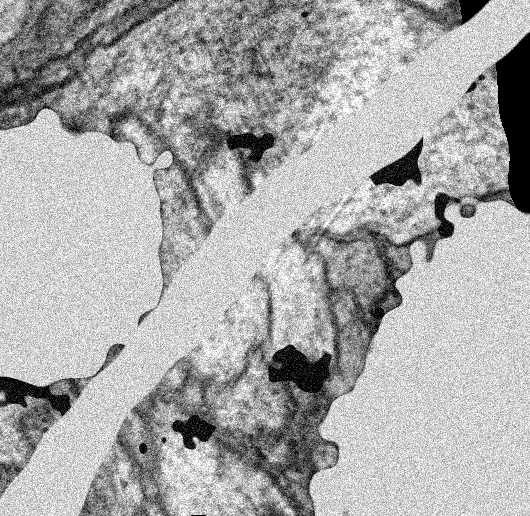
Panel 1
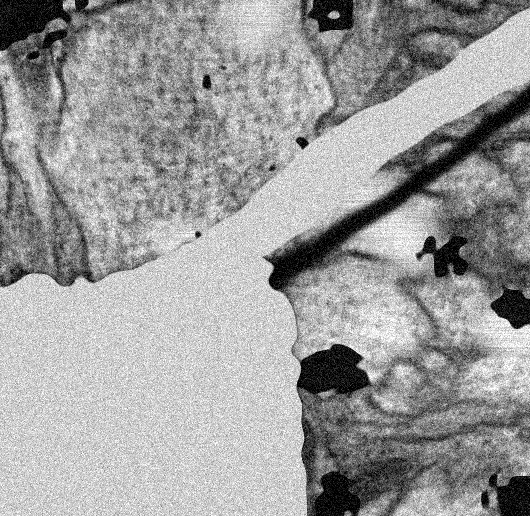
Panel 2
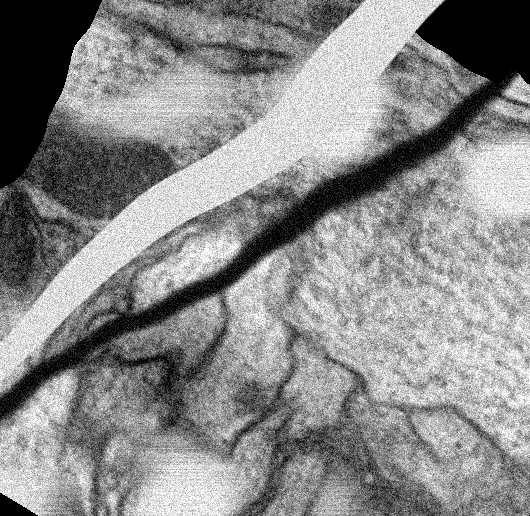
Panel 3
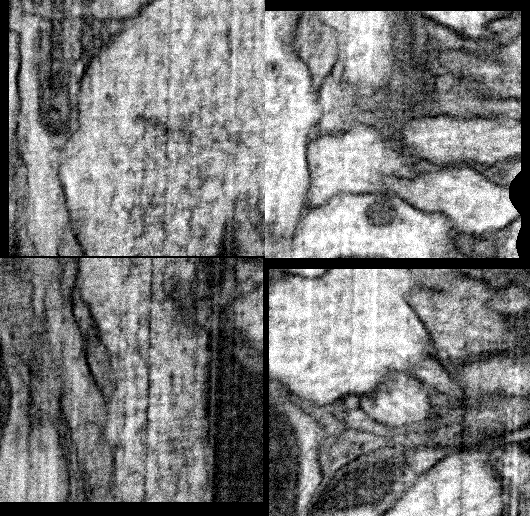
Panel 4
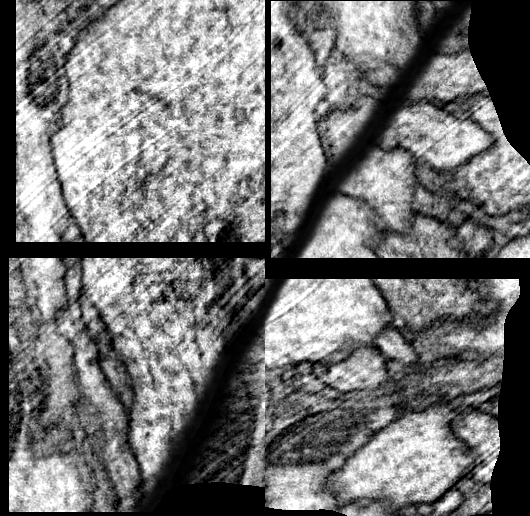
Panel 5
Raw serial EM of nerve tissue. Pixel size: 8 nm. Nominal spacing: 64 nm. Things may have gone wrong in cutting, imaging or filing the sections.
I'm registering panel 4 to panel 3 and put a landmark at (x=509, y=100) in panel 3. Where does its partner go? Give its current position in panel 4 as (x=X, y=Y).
(x=21, y=99)

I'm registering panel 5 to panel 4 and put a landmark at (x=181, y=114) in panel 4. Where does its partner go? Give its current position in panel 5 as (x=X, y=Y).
(x=182, y=91)

